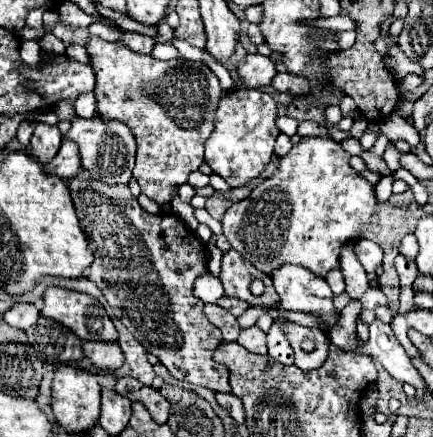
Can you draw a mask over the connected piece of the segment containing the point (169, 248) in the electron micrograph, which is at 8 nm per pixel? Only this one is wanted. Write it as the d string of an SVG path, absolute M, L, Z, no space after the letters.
M85 172L67 184L81 228L85 230L89 248L95 254L95 262L89 268L87 278L101 288L115 316L147 348L147 352L159 358L159 362L169 370L173 378L195 386L205 386L213 392L231 394L229 374L225 374L225 370L213 362L213 352L221 342L221 330L207 320L203 314L203 302L193 296L195 278L207 272L205 246L195 238L191 230L187 230L179 218L171 214L147 214L127 186L105 186L103 182L87 180Z

